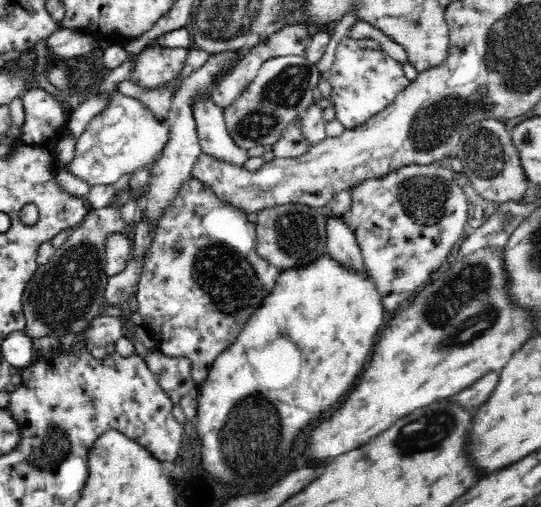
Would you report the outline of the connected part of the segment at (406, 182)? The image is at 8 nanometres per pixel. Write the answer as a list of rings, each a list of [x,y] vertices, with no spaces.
[[[415,164],[402,166],[382,178],[366,178],[350,191],[352,205],[342,213],[341,219],[352,228],[353,235],[356,235],[367,274],[372,277],[377,291],[380,292],[381,303],[390,311],[400,307],[400,303],[404,303],[410,293],[414,293],[420,285],[430,283],[432,273],[447,267],[446,259],[462,237],[464,222],[468,217],[468,200],[454,181],[452,172],[454,171],[434,167],[434,164],[426,167]]]

